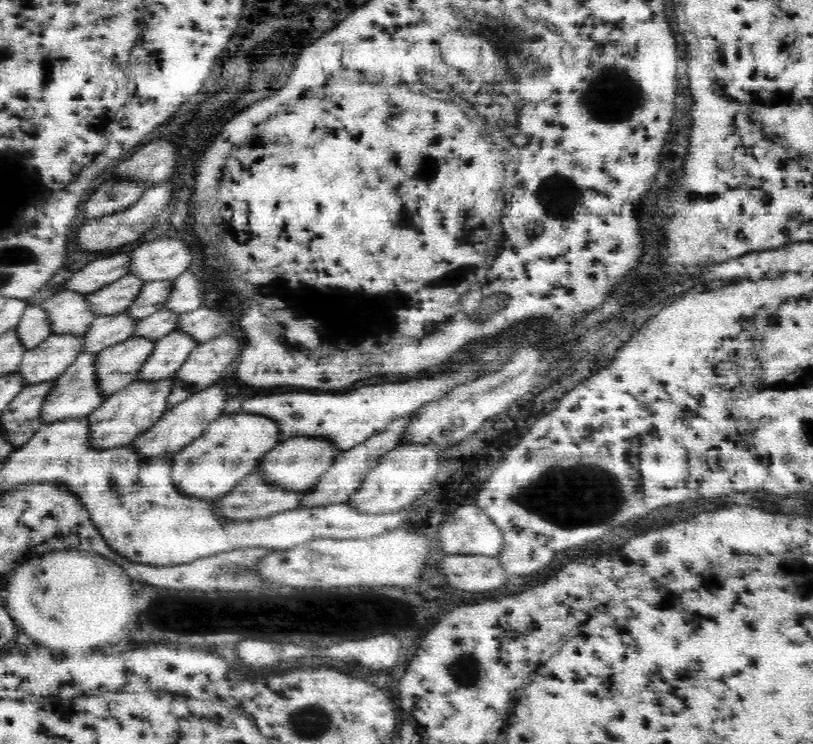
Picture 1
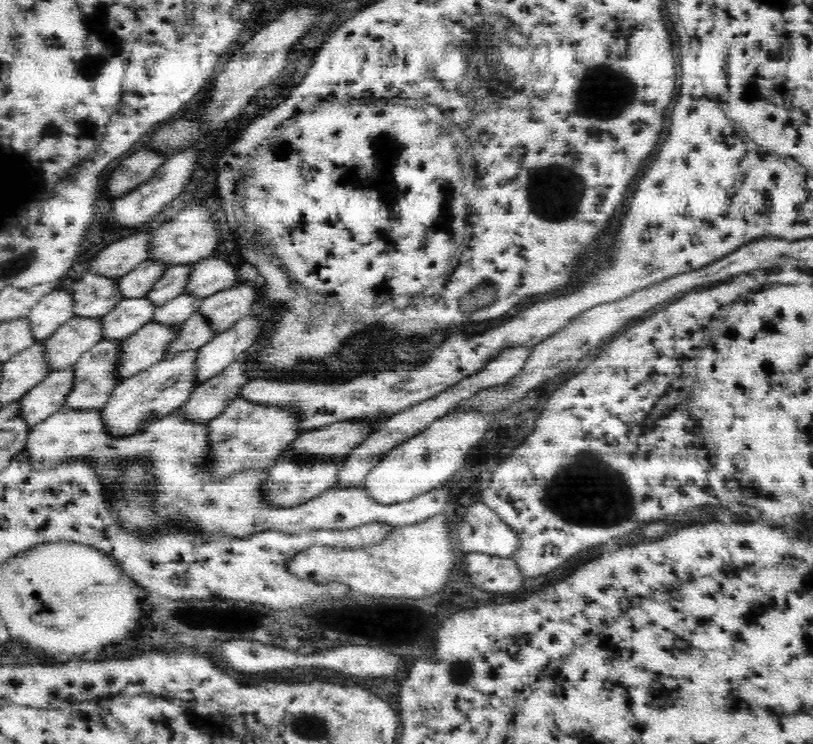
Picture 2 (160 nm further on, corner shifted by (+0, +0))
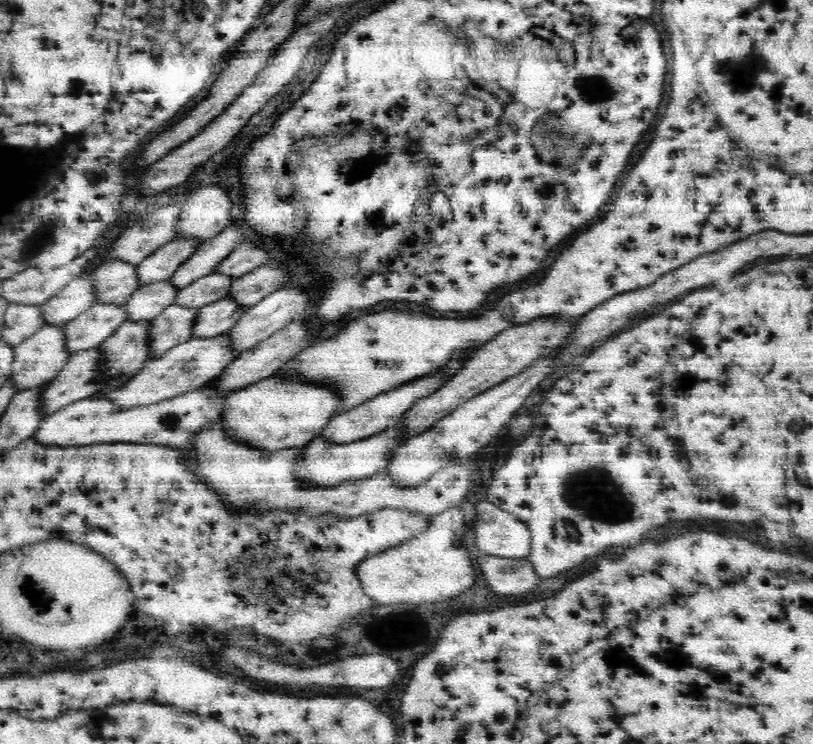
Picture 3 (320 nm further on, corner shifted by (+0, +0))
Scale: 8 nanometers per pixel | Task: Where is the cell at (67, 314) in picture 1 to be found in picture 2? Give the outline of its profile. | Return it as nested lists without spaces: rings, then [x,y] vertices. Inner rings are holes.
[[[92,272],[70,288],[74,297],[74,318],[99,318],[109,314],[123,298],[118,287],[119,279],[96,275]]]

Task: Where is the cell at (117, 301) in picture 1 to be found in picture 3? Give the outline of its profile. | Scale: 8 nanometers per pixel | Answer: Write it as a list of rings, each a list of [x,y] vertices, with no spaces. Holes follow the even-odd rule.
[[[177,237],[172,242],[159,248],[151,256],[137,266],[139,282],[142,286],[170,280],[186,260],[199,247],[198,239],[180,239]]]

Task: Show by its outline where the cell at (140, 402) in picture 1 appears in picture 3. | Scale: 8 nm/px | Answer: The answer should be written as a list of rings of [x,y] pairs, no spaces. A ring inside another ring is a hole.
[[[230,333],[212,338],[196,338],[168,349],[160,358],[154,358],[140,372],[132,376],[123,388],[110,392],[105,397],[110,399],[116,408],[132,408],[159,403],[188,391],[206,386],[208,380],[220,376],[228,364],[238,354],[232,351]]]

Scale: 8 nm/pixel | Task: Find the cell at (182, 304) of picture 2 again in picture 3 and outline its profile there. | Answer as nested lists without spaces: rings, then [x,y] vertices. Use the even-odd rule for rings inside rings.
[[[212,271],[207,276],[179,290],[174,303],[199,309],[207,304],[226,298],[234,280],[236,279]]]

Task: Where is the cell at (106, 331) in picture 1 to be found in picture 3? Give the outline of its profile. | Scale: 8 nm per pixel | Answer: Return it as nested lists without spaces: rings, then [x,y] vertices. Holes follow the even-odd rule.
[[[170,280],[154,282],[137,289],[127,300],[127,321],[145,322],[156,319],[158,314],[176,300],[179,289]]]

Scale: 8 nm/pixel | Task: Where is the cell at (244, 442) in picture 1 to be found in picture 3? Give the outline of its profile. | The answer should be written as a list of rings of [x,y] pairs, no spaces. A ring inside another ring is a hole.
[[[275,373],[256,384],[229,392],[225,396],[222,421],[226,433],[240,441],[276,452],[287,448],[304,447],[310,440],[322,435],[328,422],[337,414],[340,395],[331,386],[299,382],[298,379],[282,379]]]

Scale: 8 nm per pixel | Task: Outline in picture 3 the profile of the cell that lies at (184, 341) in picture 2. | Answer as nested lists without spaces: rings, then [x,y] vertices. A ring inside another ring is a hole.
[[[232,297],[217,300],[198,310],[192,337],[205,339],[230,332],[237,320],[246,312]]]

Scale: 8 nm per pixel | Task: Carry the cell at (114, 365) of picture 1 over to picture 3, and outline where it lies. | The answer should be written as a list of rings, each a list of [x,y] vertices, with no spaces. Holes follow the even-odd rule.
[[[176,303],[164,308],[151,321],[150,360],[160,358],[168,349],[174,348],[192,338],[192,328],[199,314],[197,308],[184,307]]]

